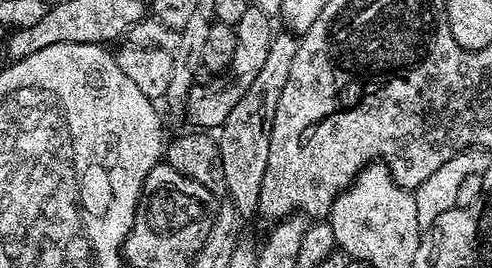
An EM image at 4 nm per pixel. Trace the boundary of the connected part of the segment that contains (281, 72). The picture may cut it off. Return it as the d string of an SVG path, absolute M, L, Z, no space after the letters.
M292 32L274 33L271 48L267 52L267 61L263 64L259 76L247 93L239 99L239 104L231 108L227 120L219 127L217 147L221 150L225 194L237 205L243 217L254 217L259 204L259 188L263 188L263 172L267 172L267 151L271 149L271 124L275 124L275 108L279 108L279 95L287 85L287 75L291 73L291 63L299 41Z

